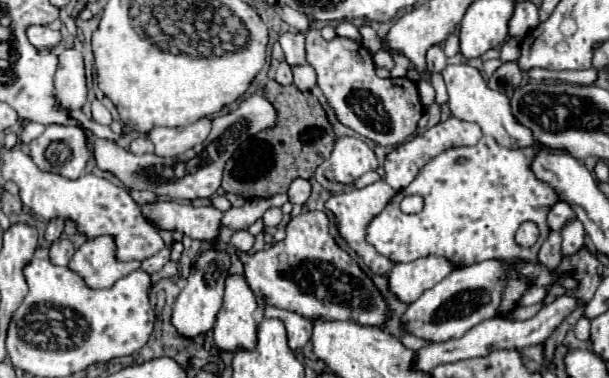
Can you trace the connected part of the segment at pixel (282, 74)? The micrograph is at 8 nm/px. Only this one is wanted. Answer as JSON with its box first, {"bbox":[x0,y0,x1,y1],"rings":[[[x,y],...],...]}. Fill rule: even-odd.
{"bbox":[276,62,292,84],"rings":[[[280,62],[276,70],[276,82],[280,84],[292,84],[292,68],[288,62]]]}

